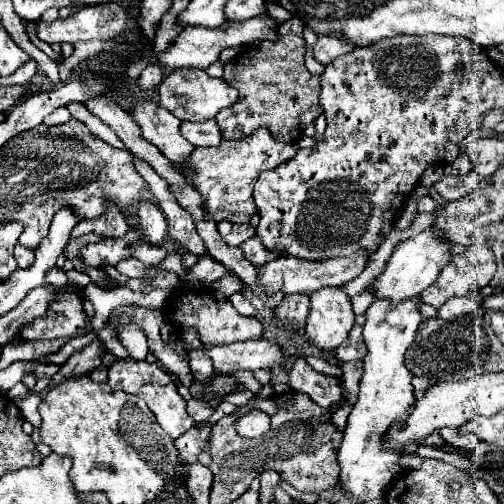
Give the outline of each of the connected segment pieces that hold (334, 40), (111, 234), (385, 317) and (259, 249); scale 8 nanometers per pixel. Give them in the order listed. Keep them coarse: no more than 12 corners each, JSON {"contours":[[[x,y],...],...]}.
{"contours":[[[318,36],[312,50],[320,64],[352,52],[338,36]],[[116,206],[102,218],[78,222],[70,232],[76,240],[88,232],[122,238],[128,226]],[[416,300],[364,312],[358,400],[338,450],[340,484],[384,496],[400,454],[390,424],[416,400],[404,354],[422,322]],[[246,240],[240,248],[250,264],[262,266],[276,258],[258,242]]]}

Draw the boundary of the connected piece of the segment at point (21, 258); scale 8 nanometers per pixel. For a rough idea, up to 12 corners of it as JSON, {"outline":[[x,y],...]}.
{"outline":[[16,246],[14,256],[20,268],[34,262],[34,252]]}

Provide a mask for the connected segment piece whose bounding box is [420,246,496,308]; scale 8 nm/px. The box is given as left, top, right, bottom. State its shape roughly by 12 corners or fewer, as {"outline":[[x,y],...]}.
{"outline":[[490,248],[454,256],[420,298],[440,308],[492,280]]}

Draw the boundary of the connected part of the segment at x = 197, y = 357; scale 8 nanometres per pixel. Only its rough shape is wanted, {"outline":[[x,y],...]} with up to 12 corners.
{"outline":[[202,348],[190,350],[190,369],[198,382],[213,377],[212,360]]}

